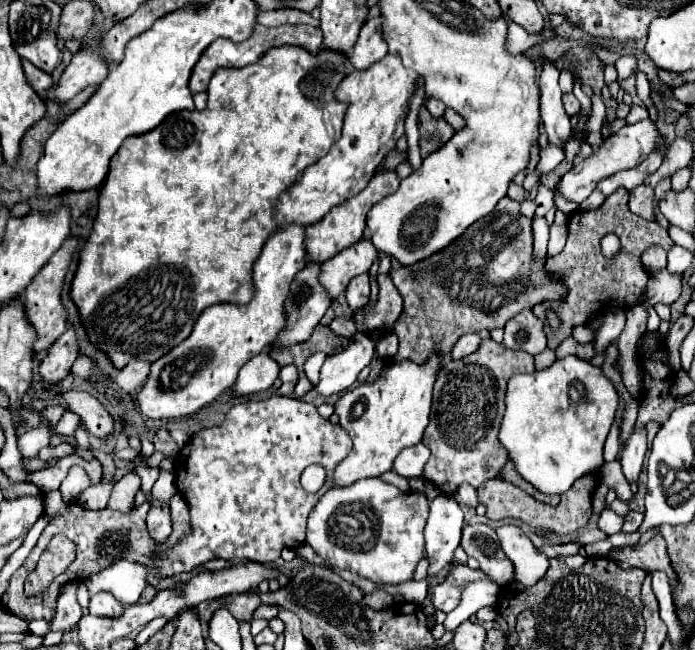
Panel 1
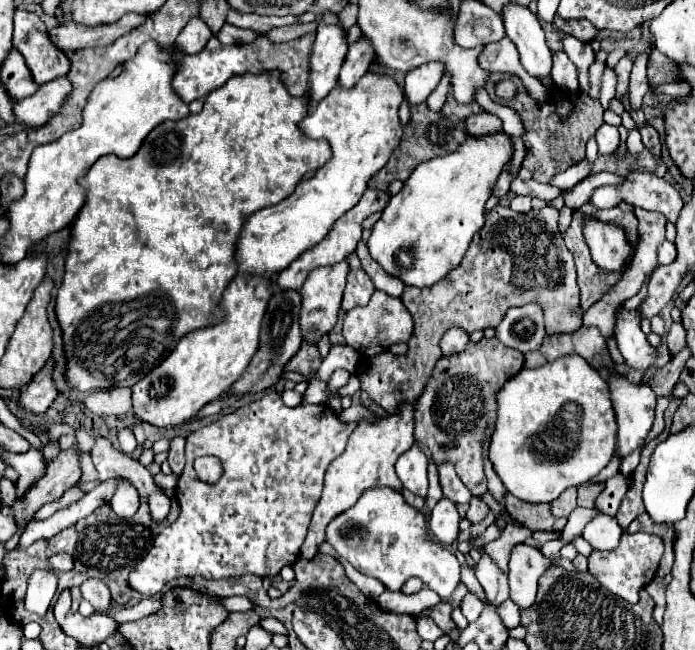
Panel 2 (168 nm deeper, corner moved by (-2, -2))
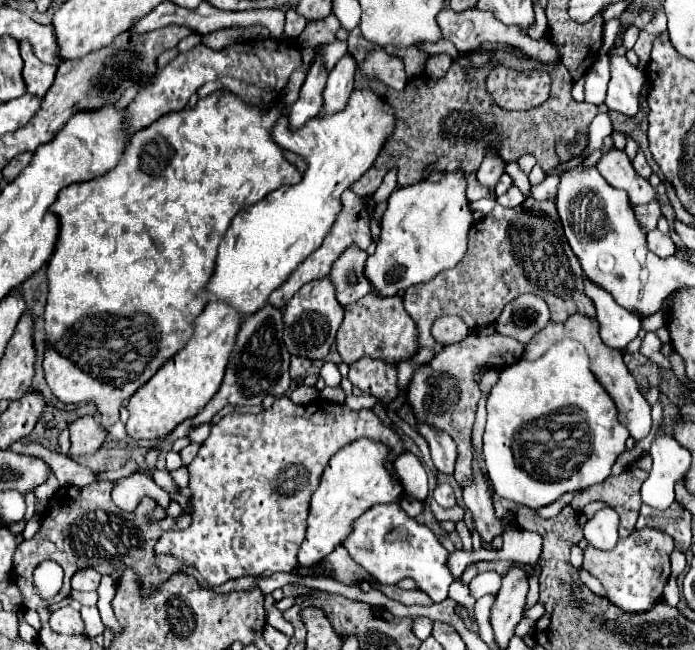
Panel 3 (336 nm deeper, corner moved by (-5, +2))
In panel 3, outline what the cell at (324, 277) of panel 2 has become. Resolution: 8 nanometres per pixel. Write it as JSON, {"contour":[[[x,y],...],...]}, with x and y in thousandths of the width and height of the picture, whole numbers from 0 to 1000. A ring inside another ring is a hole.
{"contour":[[[460,428],[452,434],[443,434],[435,440],[417,465],[412,465],[409,474],[409,529],[417,545],[440,548],[446,554],[463,554],[486,511],[486,502],[495,489],[495,474],[486,468],[481,452],[481,437],[475,437],[475,428]]]}

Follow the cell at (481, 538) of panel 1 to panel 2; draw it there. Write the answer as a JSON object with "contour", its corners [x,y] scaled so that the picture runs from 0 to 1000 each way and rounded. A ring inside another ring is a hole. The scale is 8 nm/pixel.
{"contour":[[[735,806],[735,809],[729,809],[724,815],[724,822],[715,831],[709,831],[709,834],[704,834],[698,840],[701,840],[701,849],[706,852],[706,858],[712,858],[712,865],[718,865],[718,874],[729,880],[729,858],[732,858],[738,840],[744,837],[744,831],[755,834],[761,828],[764,828],[761,812],[747,809],[747,806]]]}

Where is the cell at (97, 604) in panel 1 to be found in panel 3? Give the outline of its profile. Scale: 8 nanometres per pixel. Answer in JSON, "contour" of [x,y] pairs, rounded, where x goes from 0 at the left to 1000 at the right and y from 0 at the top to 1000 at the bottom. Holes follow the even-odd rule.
{"contour":[[[112,877],[104,889],[104,908],[115,908],[115,911],[141,908],[144,889],[147,886],[138,877]]]}

